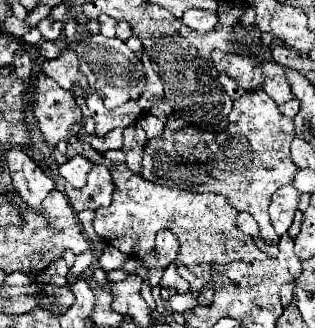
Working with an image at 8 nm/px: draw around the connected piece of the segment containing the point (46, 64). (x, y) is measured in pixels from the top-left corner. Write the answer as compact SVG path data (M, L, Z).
M67 48L56 59L43 59L39 63L41 71L54 79L60 87L70 90L72 85L83 81L83 75L79 71L79 61L74 51Z

